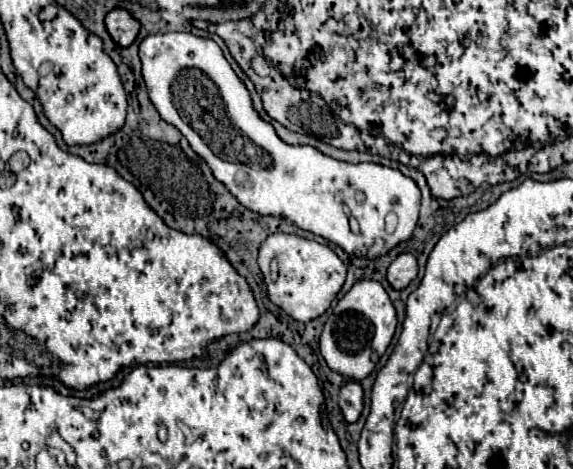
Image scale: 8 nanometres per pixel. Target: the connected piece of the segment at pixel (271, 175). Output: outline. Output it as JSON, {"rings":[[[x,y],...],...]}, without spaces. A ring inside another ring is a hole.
{"rings":[[[166,33],[166,35],[148,35],[140,43],[140,59],[142,59],[142,75],[148,87],[150,101],[158,109],[160,117],[174,125],[190,143],[190,147],[208,163],[214,177],[228,187],[228,191],[250,211],[258,215],[286,217],[294,225],[314,235],[320,235],[334,245],[342,247],[348,255],[368,257],[378,239],[384,241],[380,255],[386,255],[396,245],[410,239],[416,223],[418,223],[418,185],[404,177],[398,169],[376,165],[376,163],[344,163],[336,161],[310,145],[288,145],[284,143],[272,125],[262,121],[252,107],[248,89],[232,71],[226,61],[222,49],[212,39],[194,37],[190,33]],[[356,193],[364,193],[366,199],[358,201]],[[346,209],[350,209],[350,217],[360,223],[360,233],[352,233],[348,225]],[[394,211],[398,215],[398,229],[388,235],[384,229],[384,217]]]}

